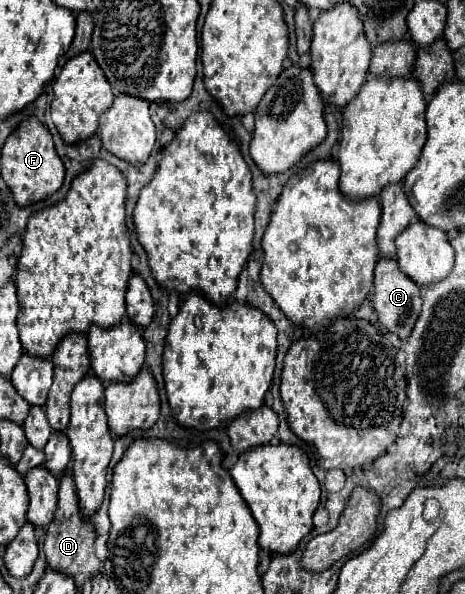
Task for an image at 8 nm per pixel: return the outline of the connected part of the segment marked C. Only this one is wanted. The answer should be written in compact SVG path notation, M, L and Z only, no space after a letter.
M383 258L377 262L377 268L375 268L375 286L371 294L371 304L379 314L379 324L385 326L385 330L389 332L399 334L401 340L405 340L407 332L411 332L411 328L415 326L415 320L421 310L419 286L399 270L399 264L393 258Z

